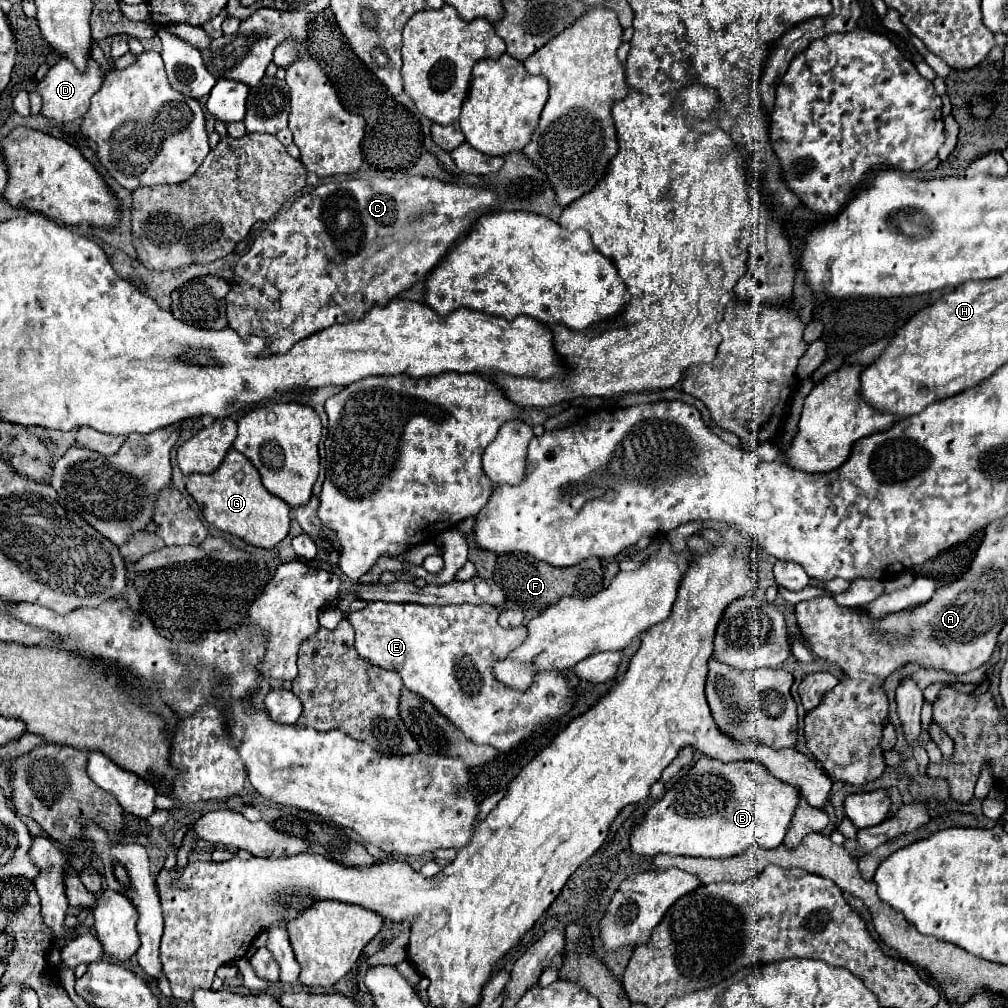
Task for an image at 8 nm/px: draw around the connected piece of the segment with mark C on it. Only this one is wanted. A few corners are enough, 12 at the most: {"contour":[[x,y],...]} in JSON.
{"contour":[[326,182],[240,256],[272,352],[422,280],[494,192]]}

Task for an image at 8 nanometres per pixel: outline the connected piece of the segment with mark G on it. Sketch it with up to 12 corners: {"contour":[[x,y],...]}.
{"contour":[[234,448],[186,490],[212,526],[272,548],[290,506]]}

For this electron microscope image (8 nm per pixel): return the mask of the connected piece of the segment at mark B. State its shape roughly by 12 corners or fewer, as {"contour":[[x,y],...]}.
{"contour":[[700,758],[630,834],[636,856],[782,844],[800,790]]}

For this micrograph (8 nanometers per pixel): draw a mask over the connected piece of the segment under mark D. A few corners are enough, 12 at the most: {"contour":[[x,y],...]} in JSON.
{"contour":[[60,58],[36,84],[40,114],[58,124],[82,118],[104,72]]}

